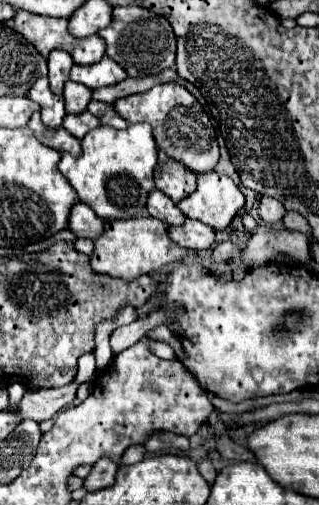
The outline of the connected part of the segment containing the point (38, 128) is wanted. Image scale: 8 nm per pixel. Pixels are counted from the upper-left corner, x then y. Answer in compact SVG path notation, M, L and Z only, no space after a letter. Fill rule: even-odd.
M33 113L31 115L31 119L29 119L29 129L35 133L35 137L43 143L43 145L47 145L47 147L51 147L51 149L57 149L57 151L67 151L67 153L71 153L71 155L81 155L81 143L69 133L69 131L65 131L63 127L57 127L57 129L49 129L49 127L45 127L43 123L41 123L41 117L39 117L39 113Z

